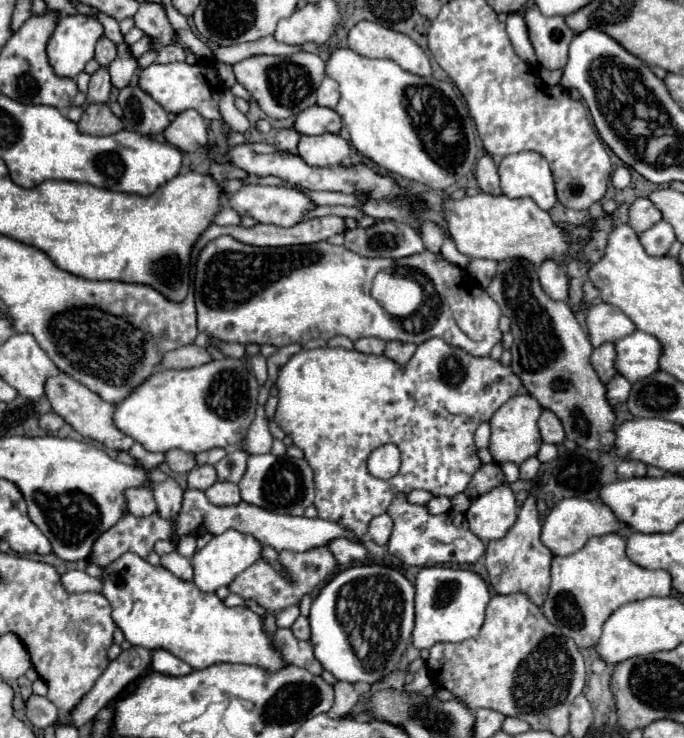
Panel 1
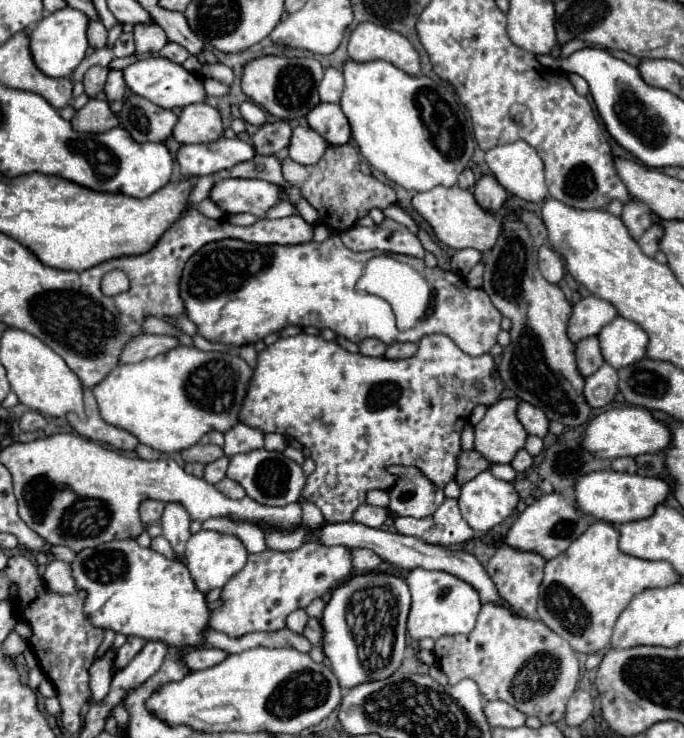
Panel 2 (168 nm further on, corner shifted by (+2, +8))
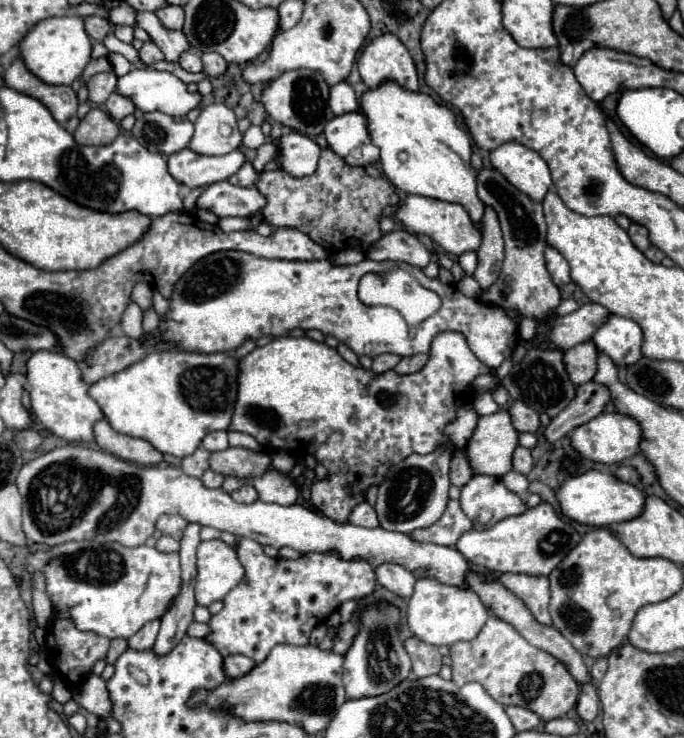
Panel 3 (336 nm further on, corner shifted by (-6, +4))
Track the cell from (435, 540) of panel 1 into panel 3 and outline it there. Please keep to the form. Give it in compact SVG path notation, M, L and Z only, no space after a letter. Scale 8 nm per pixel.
M450 500L446 512L442 514L442 518L422 530L414 530L410 536L418 542L432 542L432 544L442 544L442 546L454 546L458 542L458 538L464 532L470 532L472 520L462 512L460 502L458 500Z

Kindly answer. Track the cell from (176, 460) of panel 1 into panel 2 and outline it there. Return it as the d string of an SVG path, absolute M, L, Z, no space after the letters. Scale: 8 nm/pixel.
M194 444L192 448L182 450L180 456L182 456L184 462L192 462L192 460L194 460L194 462L210 464L210 462L222 458L222 456L224 456L224 450L218 448L218 446L214 446L214 444L208 444L208 446L206 446L206 444Z

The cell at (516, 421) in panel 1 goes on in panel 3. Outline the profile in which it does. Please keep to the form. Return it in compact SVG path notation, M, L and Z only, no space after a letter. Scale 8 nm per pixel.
M508 410L482 416L466 446L470 464L474 464L474 474L498 478L508 474L512 470L512 454L516 446L518 430L512 426Z

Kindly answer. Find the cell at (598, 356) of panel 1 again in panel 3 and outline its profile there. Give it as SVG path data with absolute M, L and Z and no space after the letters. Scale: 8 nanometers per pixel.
M594 342L578 344L578 346L564 352L564 360L566 360L566 370L570 374L570 380L576 386L590 382L596 374L596 368L598 368L596 344Z

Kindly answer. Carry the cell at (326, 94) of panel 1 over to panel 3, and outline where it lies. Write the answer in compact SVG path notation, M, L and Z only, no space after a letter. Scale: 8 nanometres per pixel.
M342 80L330 88L330 108L336 116L358 110L358 96L346 80Z

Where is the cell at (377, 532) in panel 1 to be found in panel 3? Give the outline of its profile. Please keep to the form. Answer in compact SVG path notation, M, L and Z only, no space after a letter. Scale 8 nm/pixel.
M362 502L362 504L358 504L358 508L354 508L354 512L350 514L350 524L364 526L364 528L378 528L380 526L378 514L368 502Z

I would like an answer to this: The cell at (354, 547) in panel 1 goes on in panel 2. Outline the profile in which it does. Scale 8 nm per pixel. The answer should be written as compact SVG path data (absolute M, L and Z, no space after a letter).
M358 548L358 550L352 550L352 562L358 572L372 572L380 568L382 558L366 548Z

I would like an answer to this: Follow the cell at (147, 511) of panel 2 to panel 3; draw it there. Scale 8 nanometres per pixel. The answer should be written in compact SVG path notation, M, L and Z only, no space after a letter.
M164 514L164 516L158 518L156 528L158 528L162 534L168 534L168 536L174 536L176 540L180 540L186 524L188 524L188 522L186 522L182 516L168 516L168 514Z

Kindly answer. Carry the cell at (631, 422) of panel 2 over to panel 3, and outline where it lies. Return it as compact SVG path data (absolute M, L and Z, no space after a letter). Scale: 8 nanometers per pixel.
M620 412L614 414L600 414L594 420L578 426L576 430L572 430L570 434L572 438L572 446L588 460L592 462L602 462L602 464L620 464L632 456L636 456L640 452L640 442L642 442L642 426L630 418L624 416Z

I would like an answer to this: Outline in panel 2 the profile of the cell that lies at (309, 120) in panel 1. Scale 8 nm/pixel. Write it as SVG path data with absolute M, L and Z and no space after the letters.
M318 104L308 114L308 124L316 130L330 146L342 146L350 142L350 124L340 104Z

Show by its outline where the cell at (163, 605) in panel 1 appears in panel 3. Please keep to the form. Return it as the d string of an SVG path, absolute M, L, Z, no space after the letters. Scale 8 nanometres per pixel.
M70 542L54 546L50 552L34 552L28 556L28 570L42 570L46 576L46 592L54 604L56 614L74 620L78 630L96 632L106 638L130 638L146 622L162 618L170 608L172 600L180 594L180 558L178 554L162 554L156 548L136 546L126 548L120 544L98 544L98 542Z

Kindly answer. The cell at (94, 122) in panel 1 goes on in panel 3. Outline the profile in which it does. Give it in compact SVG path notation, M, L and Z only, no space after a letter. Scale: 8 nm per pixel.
M92 108L74 132L78 144L110 144L120 134L116 120L100 108Z

